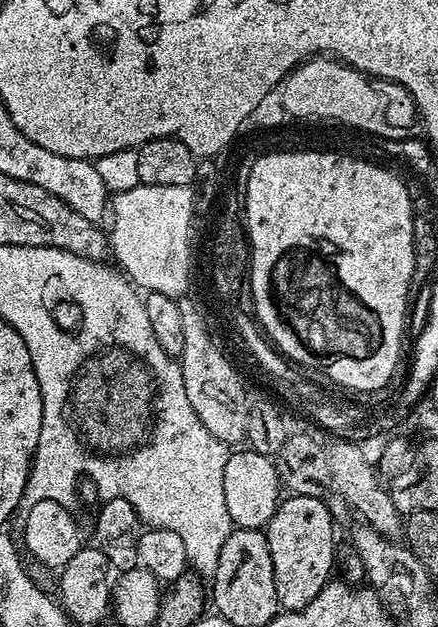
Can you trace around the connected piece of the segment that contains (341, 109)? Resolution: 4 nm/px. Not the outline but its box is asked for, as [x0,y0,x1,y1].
[240,56,418,133]

